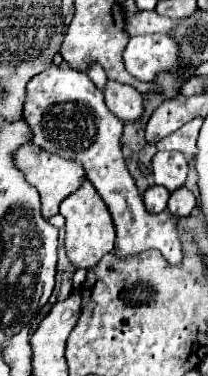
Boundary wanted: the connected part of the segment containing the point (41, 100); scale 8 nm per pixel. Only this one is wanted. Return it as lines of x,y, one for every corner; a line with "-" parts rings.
50,65
46,71
42,71
42,75
36,75
26,87
24,119
32,129
34,145
84,165
90,183
96,187
112,215
116,229
116,257
128,259
142,251
158,249
170,263
180,263
182,249
176,227
178,217
172,213
150,215
146,211
120,151
124,123
106,107
102,91
96,89
86,73
78,73
70,67

